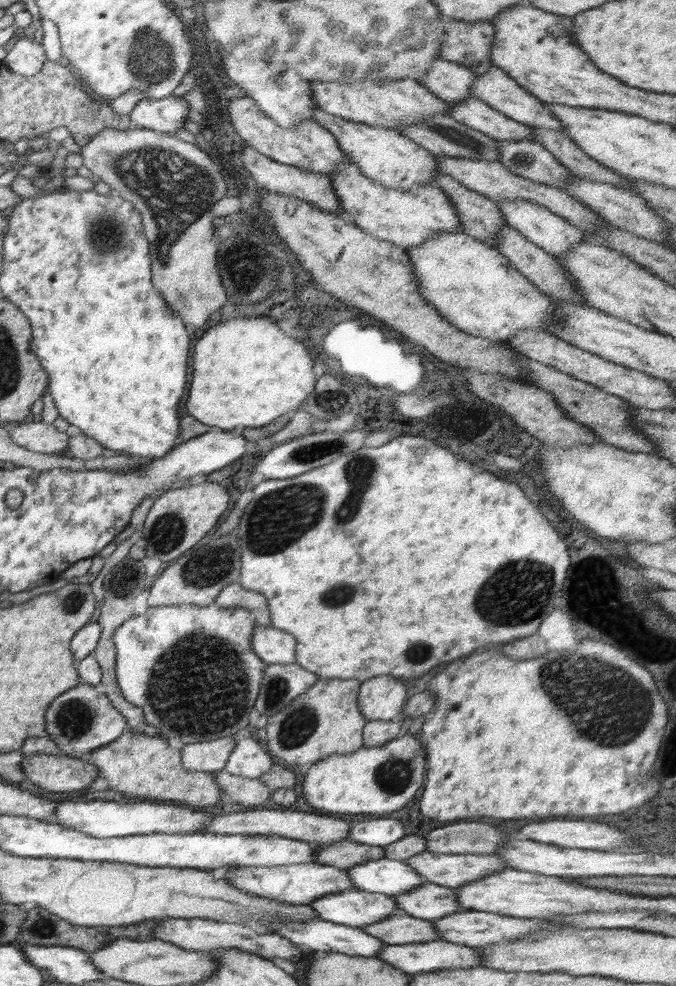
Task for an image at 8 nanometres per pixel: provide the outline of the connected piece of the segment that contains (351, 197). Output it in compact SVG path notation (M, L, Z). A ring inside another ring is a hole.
M340 165L328 174L345 218L367 234L405 249L422 246L436 234L461 230L456 209L448 195L436 185L414 185L411 189L391 189L364 176L356 165Z

